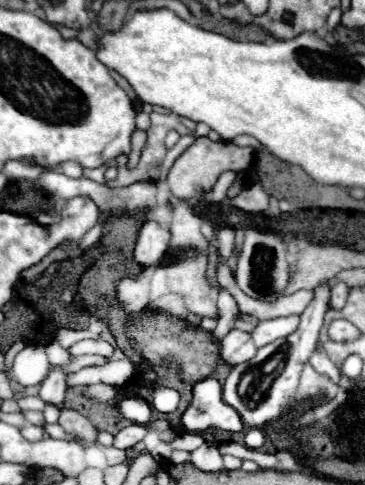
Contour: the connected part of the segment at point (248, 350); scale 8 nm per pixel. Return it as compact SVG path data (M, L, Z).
M232 329L222 341L220 341L220 359L228 363L230 367L236 367L240 363L254 357L257 348L252 341L252 335L246 331Z

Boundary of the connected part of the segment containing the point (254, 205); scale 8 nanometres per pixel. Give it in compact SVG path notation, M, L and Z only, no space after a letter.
M260 181L246 185L234 199L226 199L226 203L230 203L232 207L238 207L242 211L250 211L250 213L268 211L268 195L262 189Z

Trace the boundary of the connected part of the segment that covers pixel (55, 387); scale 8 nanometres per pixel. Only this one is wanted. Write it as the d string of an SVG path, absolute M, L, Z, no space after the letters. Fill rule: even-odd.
M52 365L48 377L40 385L40 397L46 403L62 407L64 395L66 395L66 373L62 371L62 367Z

